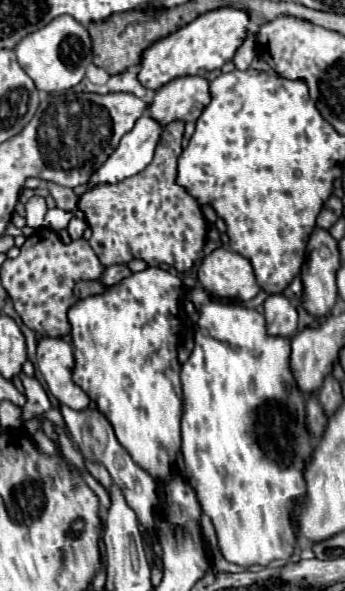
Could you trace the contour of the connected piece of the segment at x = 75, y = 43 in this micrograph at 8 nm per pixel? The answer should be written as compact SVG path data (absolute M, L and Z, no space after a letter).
M58 16L38 32L32 32L16 46L18 64L42 92L62 92L82 82L86 66L92 62L92 42L82 24L72 16Z

